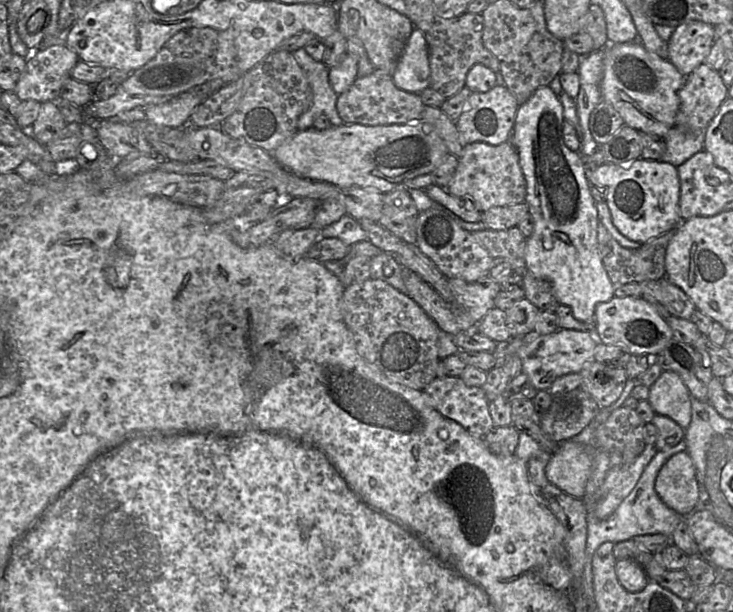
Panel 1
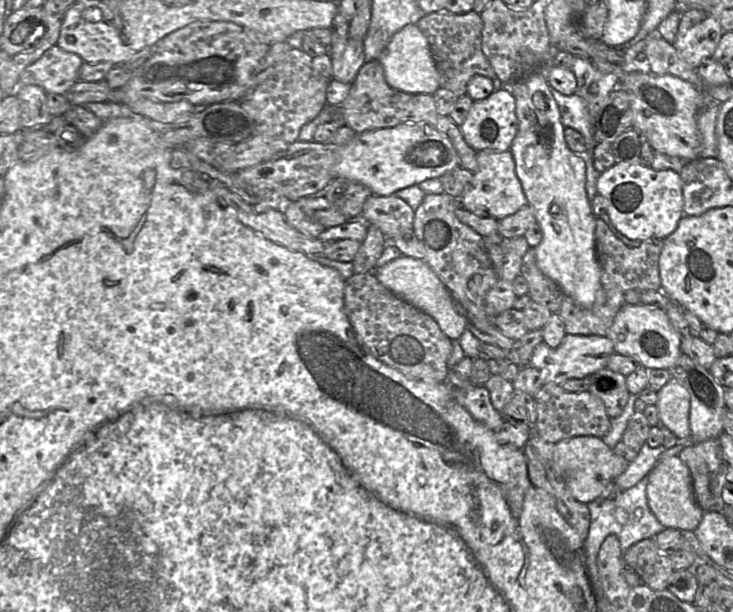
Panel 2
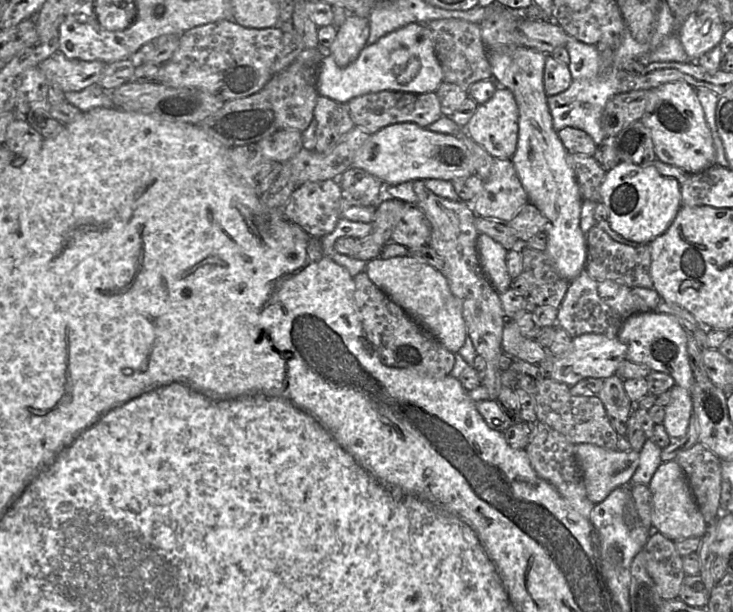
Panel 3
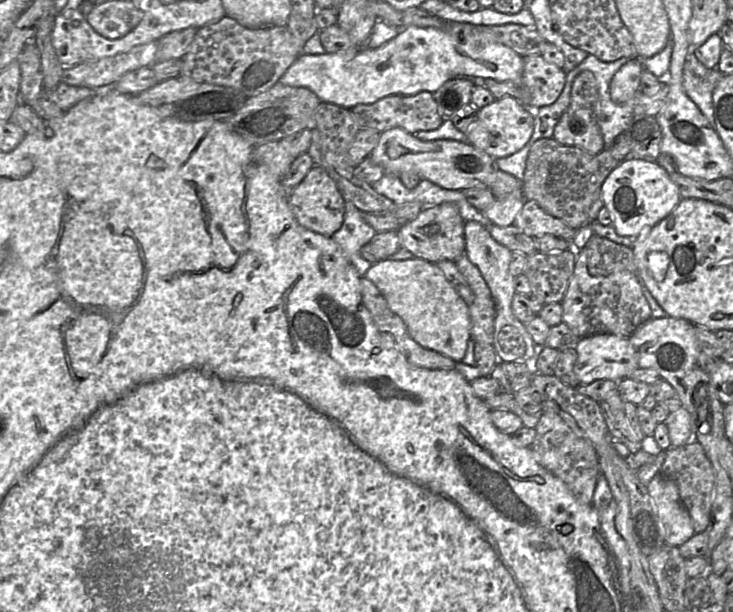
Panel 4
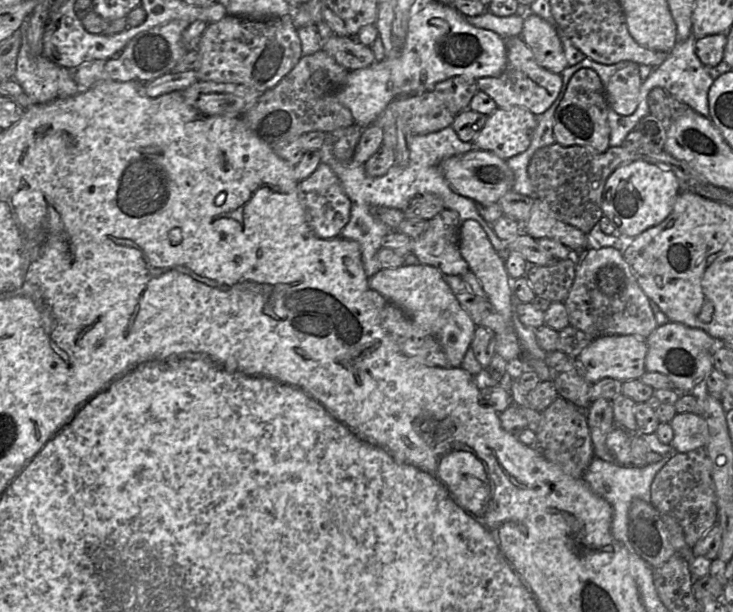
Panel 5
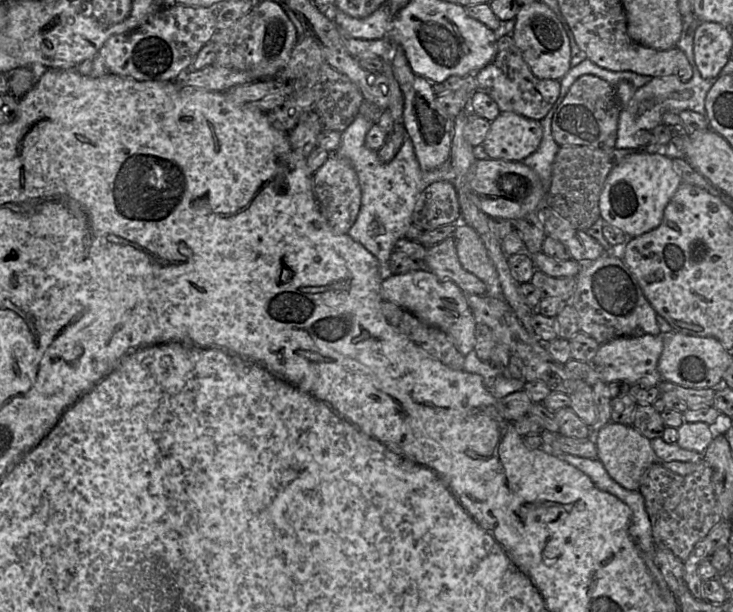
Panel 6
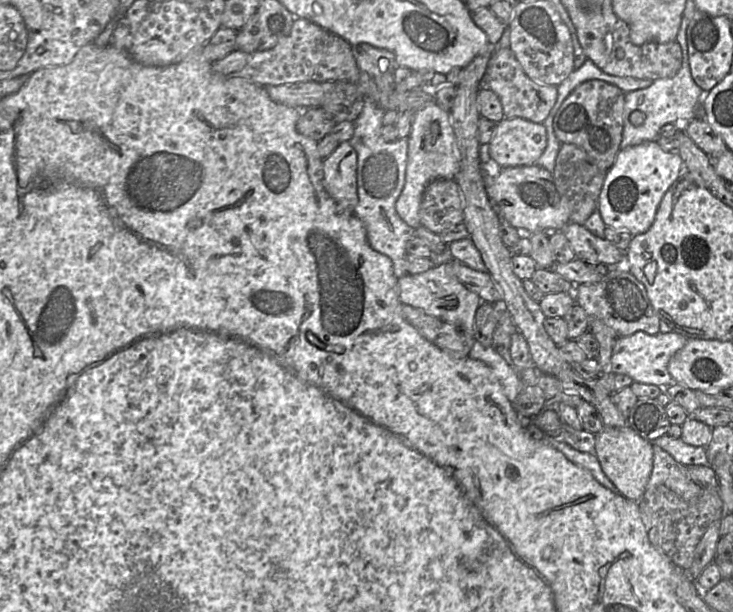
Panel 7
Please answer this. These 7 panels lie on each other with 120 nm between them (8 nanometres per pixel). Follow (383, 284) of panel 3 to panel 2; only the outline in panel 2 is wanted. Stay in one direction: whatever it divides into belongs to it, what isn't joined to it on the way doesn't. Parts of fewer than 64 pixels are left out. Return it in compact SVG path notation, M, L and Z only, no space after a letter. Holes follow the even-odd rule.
M401 255L373 273L378 281L396 296L431 316L441 331L451 340L458 340L467 329L466 319L457 311L457 305L443 282L424 260Z

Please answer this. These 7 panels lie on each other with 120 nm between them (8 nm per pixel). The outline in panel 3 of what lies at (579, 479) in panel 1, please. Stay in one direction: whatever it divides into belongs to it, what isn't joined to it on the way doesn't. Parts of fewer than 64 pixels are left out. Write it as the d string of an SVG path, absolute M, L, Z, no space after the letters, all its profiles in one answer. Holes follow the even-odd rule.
M581 443L575 445L575 455L587 497L597 504L616 488L629 484L638 467L640 452L609 450Z

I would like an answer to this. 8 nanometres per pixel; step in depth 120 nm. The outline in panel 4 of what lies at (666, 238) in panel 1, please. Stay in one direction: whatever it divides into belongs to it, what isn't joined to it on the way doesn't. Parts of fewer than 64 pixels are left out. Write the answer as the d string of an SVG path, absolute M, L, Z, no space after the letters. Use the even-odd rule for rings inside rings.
M593 235L585 248L591 276L608 276L620 271L638 274L634 253L630 247Z

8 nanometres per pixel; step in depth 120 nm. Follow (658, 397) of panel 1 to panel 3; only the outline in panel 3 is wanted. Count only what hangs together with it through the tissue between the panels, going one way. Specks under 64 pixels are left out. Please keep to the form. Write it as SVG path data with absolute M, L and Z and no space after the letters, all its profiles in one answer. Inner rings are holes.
M676 384L670 389L670 393L670 402L664 407L665 417L662 424L671 439L678 439L688 430L693 401L690 392Z

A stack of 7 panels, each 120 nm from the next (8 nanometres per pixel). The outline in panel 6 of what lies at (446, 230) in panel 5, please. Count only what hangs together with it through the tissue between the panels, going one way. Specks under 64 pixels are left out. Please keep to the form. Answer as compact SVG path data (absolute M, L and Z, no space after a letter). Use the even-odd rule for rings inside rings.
M454 235L429 246L423 259L427 269L441 279L455 283L465 294L485 295L487 287L476 275L465 270L459 262Z

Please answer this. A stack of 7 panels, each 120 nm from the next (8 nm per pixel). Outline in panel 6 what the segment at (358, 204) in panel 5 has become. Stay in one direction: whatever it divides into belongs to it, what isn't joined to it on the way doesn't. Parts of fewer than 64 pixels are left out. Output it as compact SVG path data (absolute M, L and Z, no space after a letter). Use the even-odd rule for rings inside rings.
M359 114L351 125L341 132L340 145L335 154L352 163L361 188L360 211L347 234L377 258L380 276L384 280L393 274L389 267L390 255L394 251L395 243L405 237L407 230L413 224L412 214L419 195L434 182L454 183L455 173L450 159L436 169L422 170L414 152L413 142L408 137L390 162L382 162L377 152L366 146L366 134L372 125L373 122Z

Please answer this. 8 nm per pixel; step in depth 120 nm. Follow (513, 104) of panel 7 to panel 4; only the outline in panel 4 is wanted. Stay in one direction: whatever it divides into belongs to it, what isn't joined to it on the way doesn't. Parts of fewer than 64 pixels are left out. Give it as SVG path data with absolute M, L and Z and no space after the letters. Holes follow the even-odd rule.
M541 55L524 56L523 61L523 73L518 81L484 79L480 83L495 99L511 96L530 109L553 104L563 91L567 73L546 62Z

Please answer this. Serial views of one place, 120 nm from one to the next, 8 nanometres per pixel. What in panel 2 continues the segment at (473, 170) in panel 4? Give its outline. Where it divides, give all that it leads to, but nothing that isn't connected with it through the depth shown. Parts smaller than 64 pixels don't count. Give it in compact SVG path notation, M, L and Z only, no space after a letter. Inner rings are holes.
M402 123L394 127L357 133L349 142L337 149L334 173L335 177L342 177L366 186L372 194L390 196L403 188L419 185L424 180L439 179L458 166L460 166L460 157L446 134L425 123Z

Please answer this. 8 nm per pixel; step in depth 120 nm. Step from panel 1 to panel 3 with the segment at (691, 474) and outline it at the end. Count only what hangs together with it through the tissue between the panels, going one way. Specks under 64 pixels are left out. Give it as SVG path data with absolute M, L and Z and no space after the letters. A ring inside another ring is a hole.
M675 460L662 462L648 484L651 493L651 519L654 530L666 538L677 541L696 537L702 538L707 529L683 469Z

